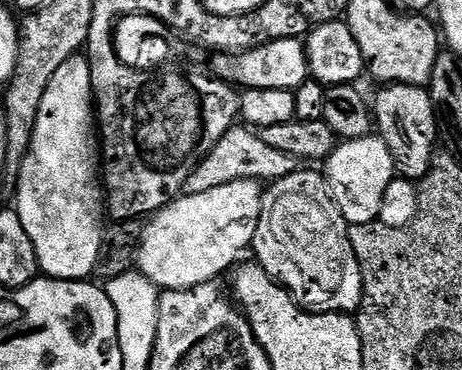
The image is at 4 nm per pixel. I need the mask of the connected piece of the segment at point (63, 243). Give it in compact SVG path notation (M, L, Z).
M75 55L52 75L52 83L48 83L48 91L44 91L44 99L40 103L40 115L36 119L36 131L32 135L30 154L22 160L22 171L16 178L18 185L18 205L16 211L20 215L20 223L24 223L24 231L28 231L28 239L36 247L38 256L38 268L45 276L55 281L80 281L89 278L96 267L96 255L100 255L100 243L104 232L101 217L104 217L104 181L100 176L100 137L96 132L96 106L94 103L94 92L90 82L90 64L86 62L85 56Z

